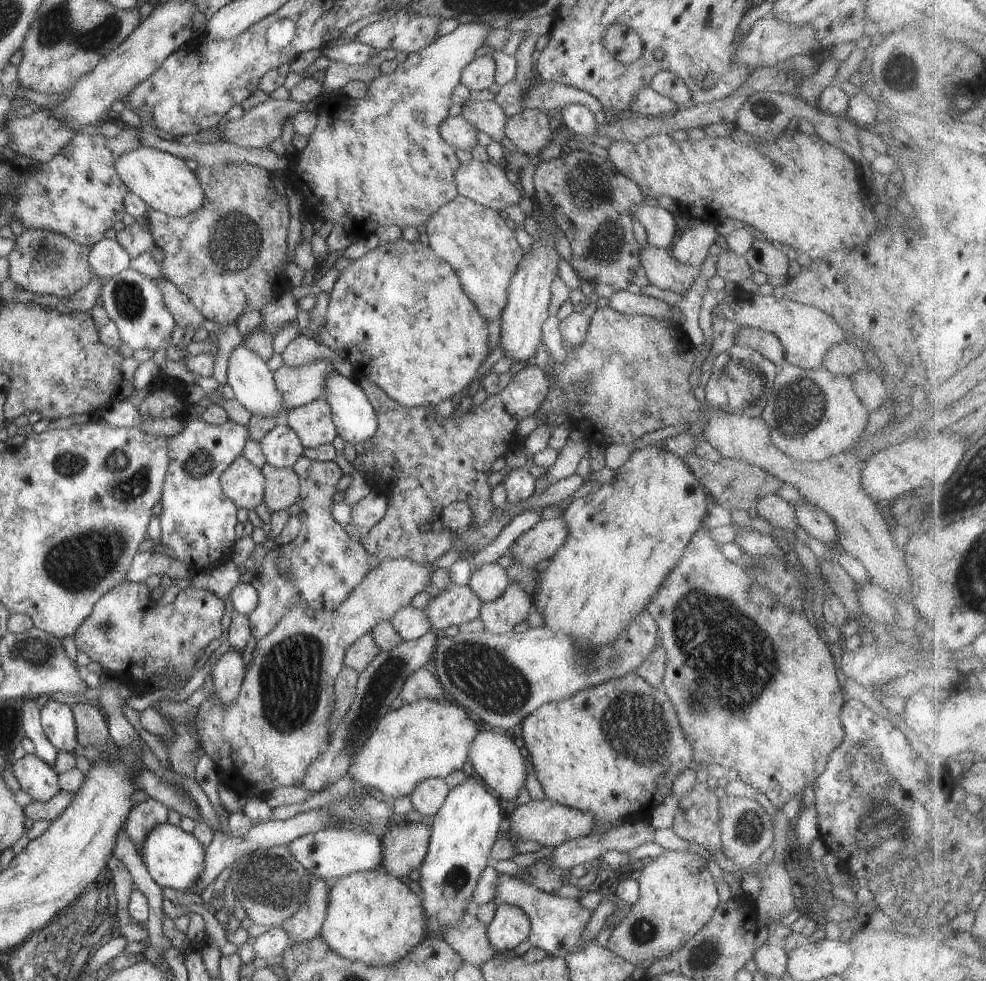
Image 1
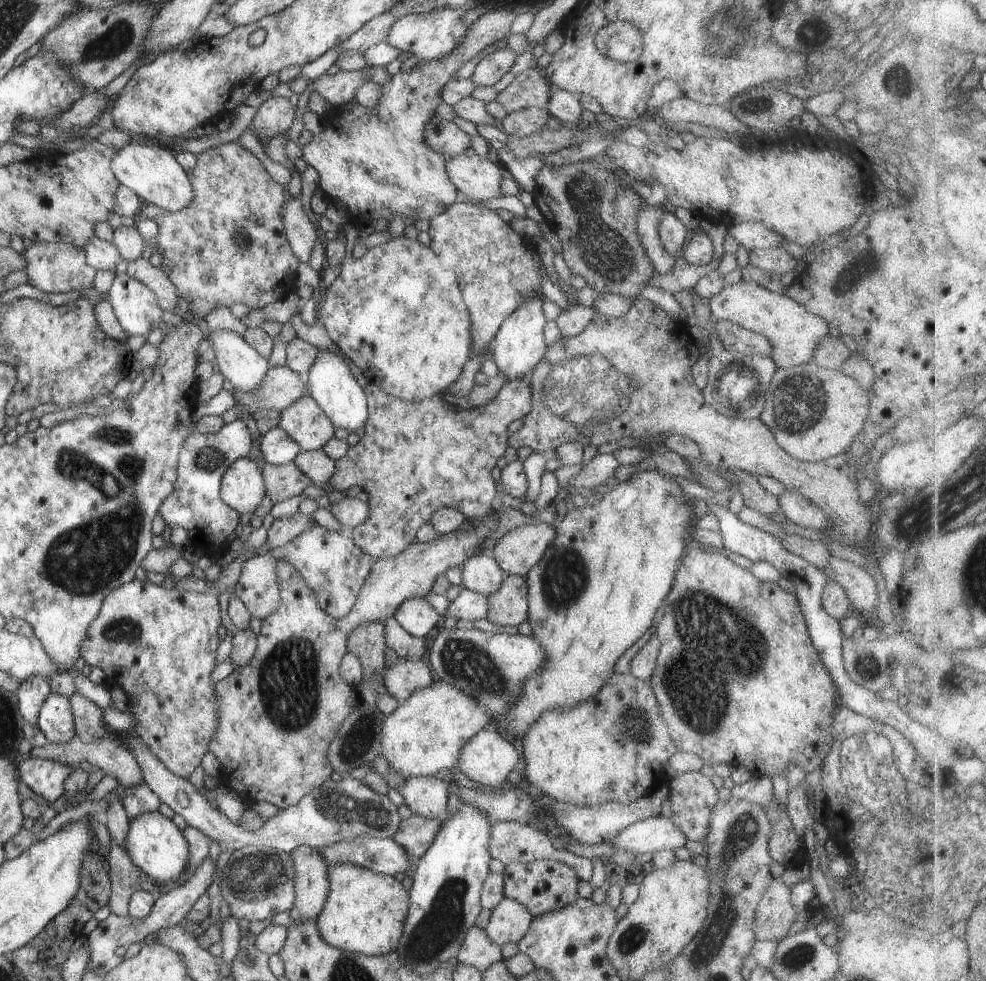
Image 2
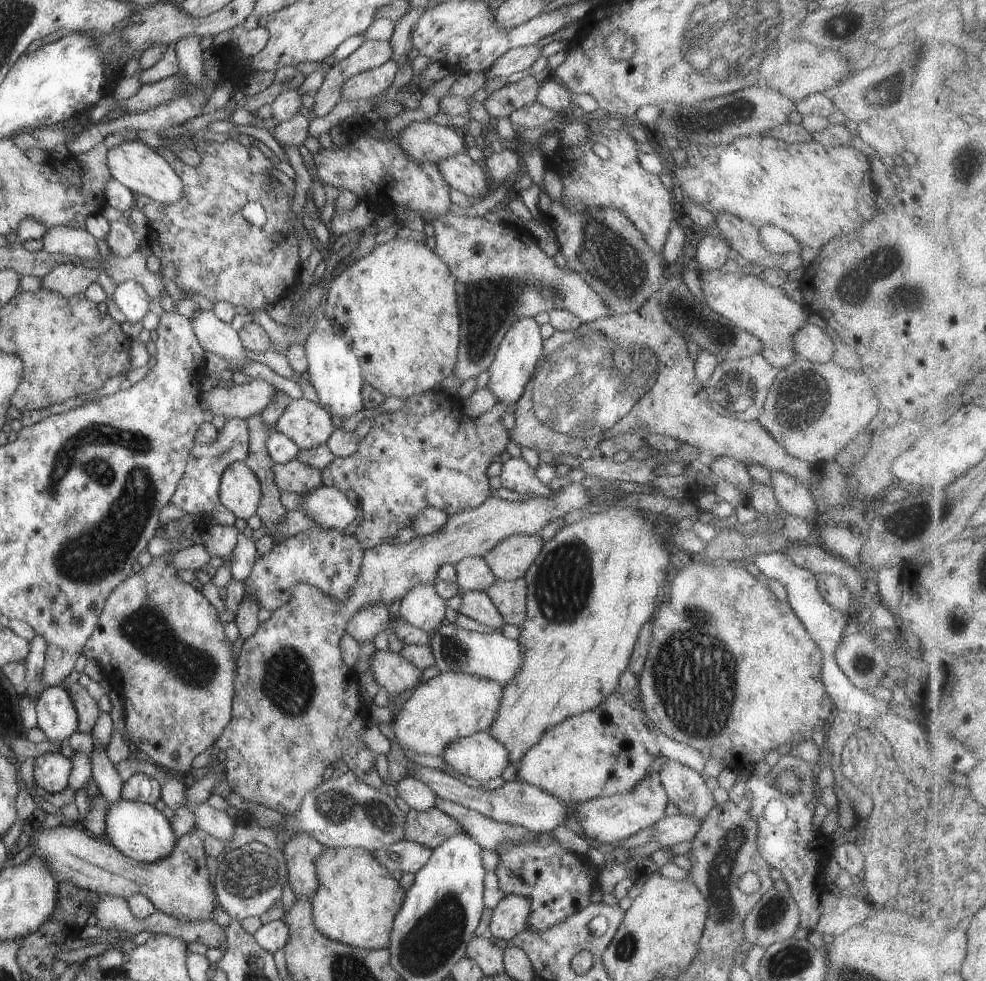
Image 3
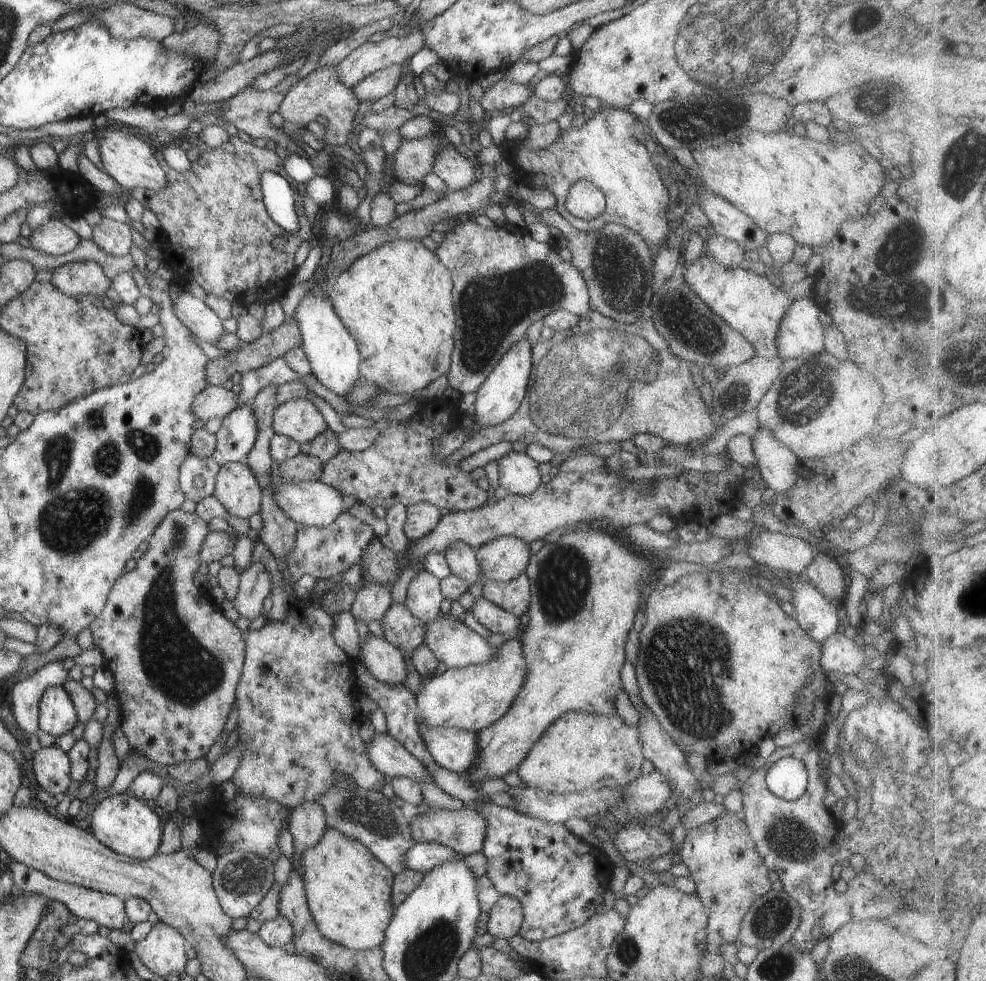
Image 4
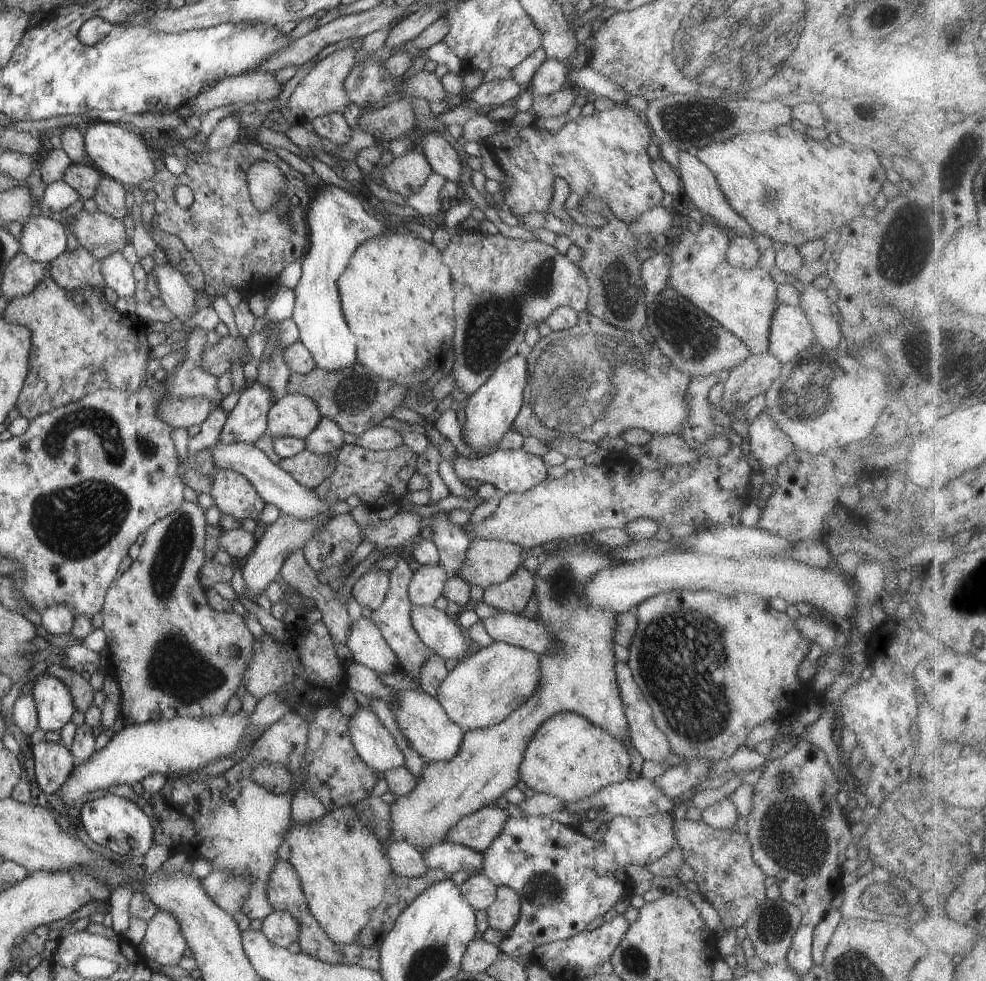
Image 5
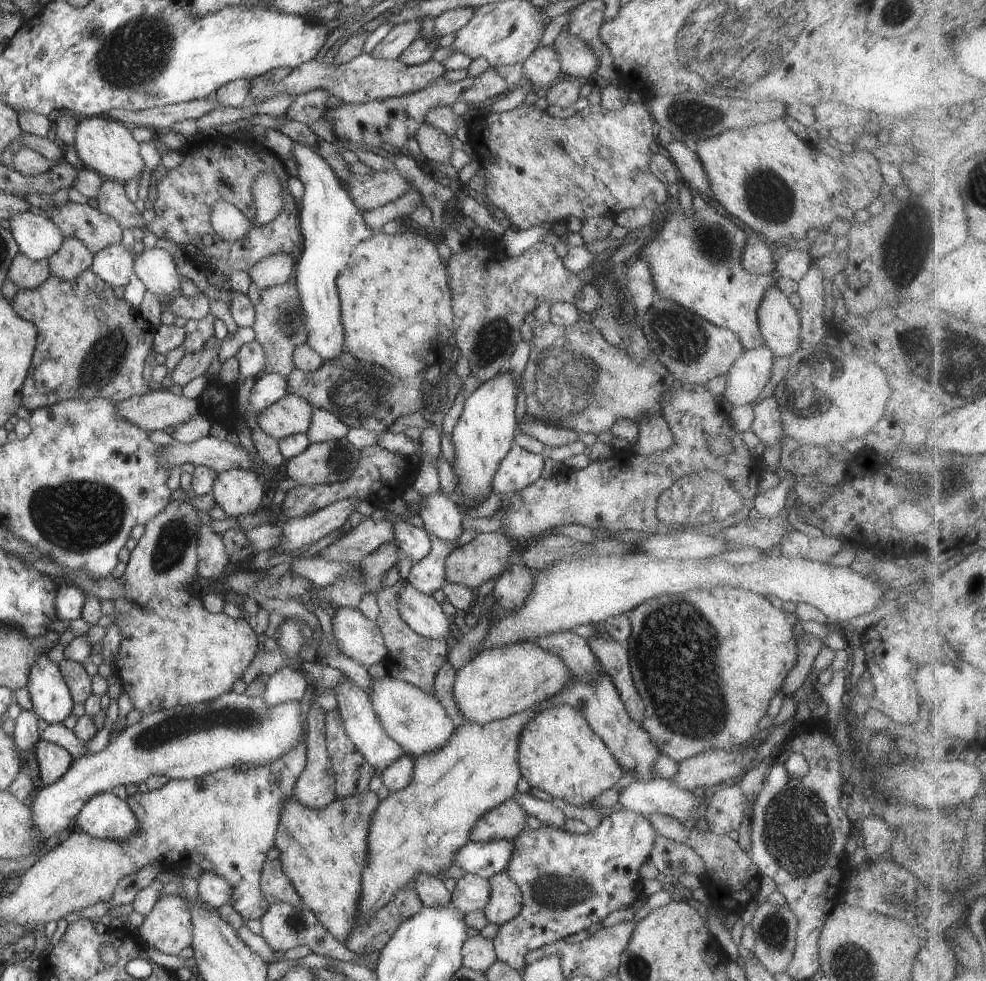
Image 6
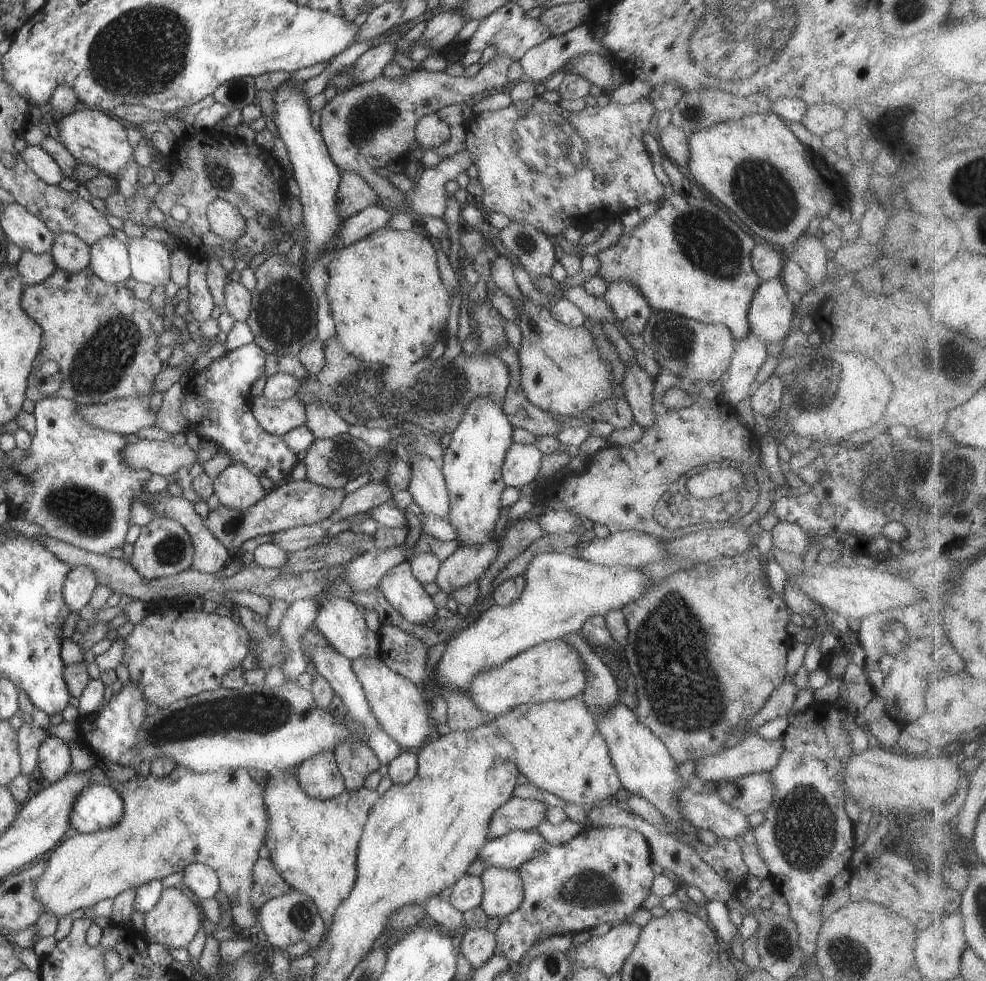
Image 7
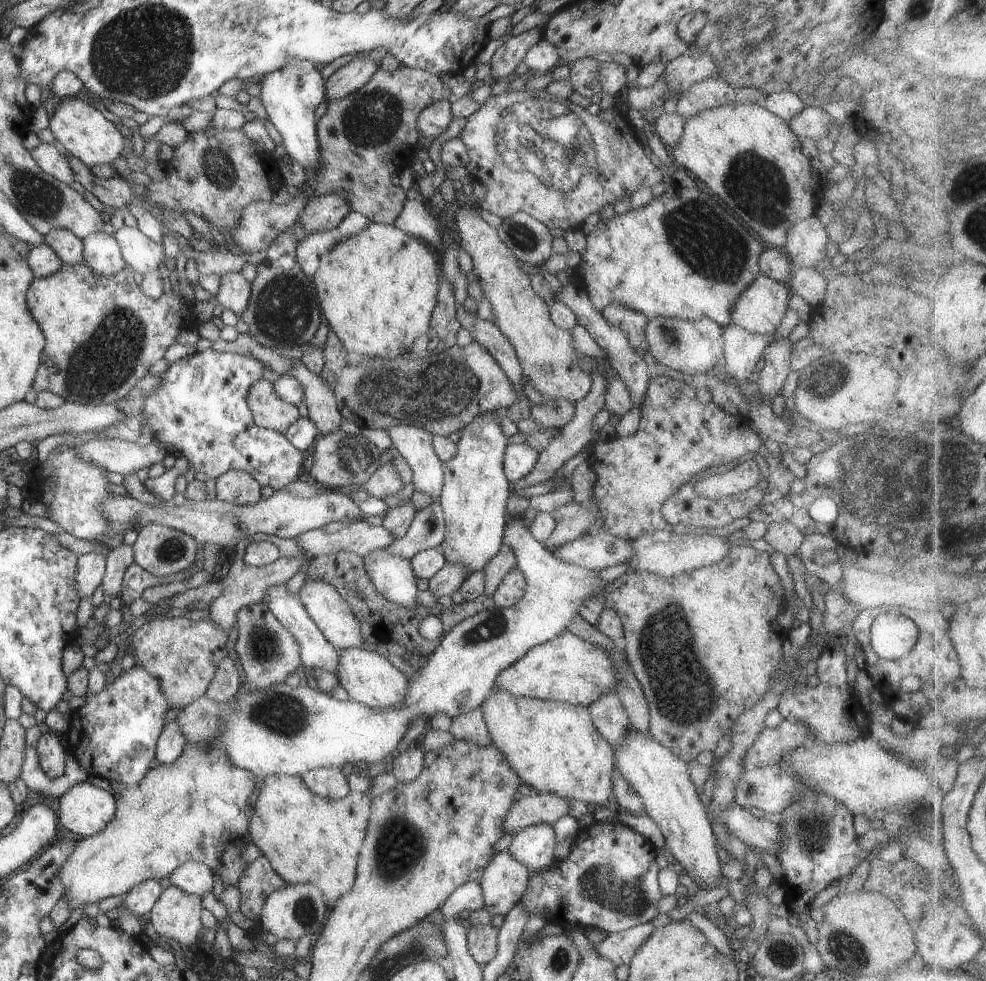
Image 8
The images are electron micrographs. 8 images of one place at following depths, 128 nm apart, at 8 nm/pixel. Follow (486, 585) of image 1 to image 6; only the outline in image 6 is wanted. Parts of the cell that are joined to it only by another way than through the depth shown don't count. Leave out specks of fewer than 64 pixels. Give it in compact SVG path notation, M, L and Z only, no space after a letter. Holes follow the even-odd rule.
M442 492L421 497L417 514L423 521L423 529L430 536L453 545L462 534L462 510Z

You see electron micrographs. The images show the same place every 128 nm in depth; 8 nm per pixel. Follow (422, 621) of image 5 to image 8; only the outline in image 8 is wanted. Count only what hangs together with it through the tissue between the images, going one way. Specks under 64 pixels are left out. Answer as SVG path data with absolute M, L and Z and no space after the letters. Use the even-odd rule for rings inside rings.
M376 549L363 558L364 570L373 582L375 591L387 601L406 610L417 606L416 577L407 559L393 557L383 549Z

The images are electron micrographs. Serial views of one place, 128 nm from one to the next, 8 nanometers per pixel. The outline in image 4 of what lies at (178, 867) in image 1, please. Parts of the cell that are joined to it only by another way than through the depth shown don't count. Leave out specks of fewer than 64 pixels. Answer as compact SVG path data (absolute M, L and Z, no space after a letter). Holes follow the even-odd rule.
M120 793L107 796L97 803L91 816L87 819L88 830L112 852L133 859L147 859L158 852L161 836L162 822L153 809L149 809L145 802L136 797Z

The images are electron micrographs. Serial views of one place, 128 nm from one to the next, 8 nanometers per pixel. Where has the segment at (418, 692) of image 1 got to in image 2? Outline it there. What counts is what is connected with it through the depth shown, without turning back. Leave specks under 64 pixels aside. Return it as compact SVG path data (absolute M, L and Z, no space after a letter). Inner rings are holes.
M398 659L385 670L383 686L385 693L402 703L412 692L425 688L433 682L432 671L421 661Z

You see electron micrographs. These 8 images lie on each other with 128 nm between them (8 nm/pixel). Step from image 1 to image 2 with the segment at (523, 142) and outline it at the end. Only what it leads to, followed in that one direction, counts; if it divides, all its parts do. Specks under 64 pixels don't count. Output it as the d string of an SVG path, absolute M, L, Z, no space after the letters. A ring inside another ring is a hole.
M525 107L504 116L498 127L503 133L517 137L526 137L545 129L545 120L549 118L546 109Z

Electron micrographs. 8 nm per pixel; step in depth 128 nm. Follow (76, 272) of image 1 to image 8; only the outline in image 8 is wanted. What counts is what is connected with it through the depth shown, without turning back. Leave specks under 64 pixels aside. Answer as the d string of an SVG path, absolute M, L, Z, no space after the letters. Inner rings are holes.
M52 229L44 236L44 244L53 250L62 265L84 263L82 241L69 230Z

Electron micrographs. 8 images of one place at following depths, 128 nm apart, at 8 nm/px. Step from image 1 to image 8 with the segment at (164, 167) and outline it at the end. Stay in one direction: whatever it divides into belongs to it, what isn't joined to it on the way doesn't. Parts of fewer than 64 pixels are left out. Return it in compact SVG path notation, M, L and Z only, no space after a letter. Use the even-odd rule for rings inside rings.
M72 97L56 102L55 112L48 121L48 129L55 138L55 144L70 156L77 158L85 167L107 164L109 166L121 155L123 136L115 124L105 120L97 108L89 106L82 97Z

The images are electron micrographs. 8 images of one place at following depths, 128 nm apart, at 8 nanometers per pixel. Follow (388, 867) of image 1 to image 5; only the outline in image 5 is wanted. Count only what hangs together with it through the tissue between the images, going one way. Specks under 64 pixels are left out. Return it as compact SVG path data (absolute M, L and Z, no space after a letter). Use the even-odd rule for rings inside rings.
M488 804L457 820L445 834L444 840L481 853L497 837L506 818L504 809Z

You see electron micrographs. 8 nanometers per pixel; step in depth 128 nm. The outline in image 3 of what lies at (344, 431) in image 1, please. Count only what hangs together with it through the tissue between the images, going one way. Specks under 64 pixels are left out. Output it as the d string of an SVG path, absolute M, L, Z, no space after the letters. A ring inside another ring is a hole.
M321 316L313 324L313 330L307 334L303 346L307 359L308 381L315 389L317 402L323 406L328 414L344 421L363 409L361 405L363 379L357 356L351 352L350 344L342 337L337 336L325 316Z

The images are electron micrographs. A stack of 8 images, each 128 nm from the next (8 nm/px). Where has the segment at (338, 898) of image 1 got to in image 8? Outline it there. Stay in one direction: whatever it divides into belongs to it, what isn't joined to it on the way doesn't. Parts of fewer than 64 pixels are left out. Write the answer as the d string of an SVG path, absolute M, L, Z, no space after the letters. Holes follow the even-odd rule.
M275 774L261 778L249 818L251 842L270 863L271 869L286 885L311 884L321 892L327 912L339 897L350 892L356 876L358 853L370 820L372 799L368 794L351 792L341 799L327 800L312 794L299 775Z

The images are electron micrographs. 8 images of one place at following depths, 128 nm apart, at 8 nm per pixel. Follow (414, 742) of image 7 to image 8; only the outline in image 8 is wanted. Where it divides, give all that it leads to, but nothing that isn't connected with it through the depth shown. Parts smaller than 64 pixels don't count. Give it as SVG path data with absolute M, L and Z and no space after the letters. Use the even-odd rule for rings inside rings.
M359 648L338 652L338 668L335 672L339 684L345 689L348 699L373 709L397 707L406 698L408 679L394 668L383 656Z

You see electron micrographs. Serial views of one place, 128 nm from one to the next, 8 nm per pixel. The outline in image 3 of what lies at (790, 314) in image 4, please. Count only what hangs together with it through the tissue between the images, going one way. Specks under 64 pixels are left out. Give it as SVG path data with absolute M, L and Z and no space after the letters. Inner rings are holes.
M812 318L793 334L791 348L802 359L823 364L831 361L834 344L822 323Z

